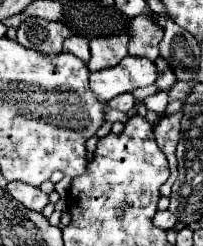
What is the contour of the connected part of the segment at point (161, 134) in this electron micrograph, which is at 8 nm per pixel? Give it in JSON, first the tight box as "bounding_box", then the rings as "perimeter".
{"bounding_box":[155,110,181,196],"perimeter":[[[181,110],[175,114],[165,114],[161,116],[161,120],[157,122],[155,130],[155,140],[157,146],[165,152],[167,160],[169,160],[169,168],[171,168],[171,176],[169,180],[161,186],[161,196],[171,196],[171,186],[177,178],[177,160],[175,160],[175,148],[179,142],[179,134],[181,134]]]}

